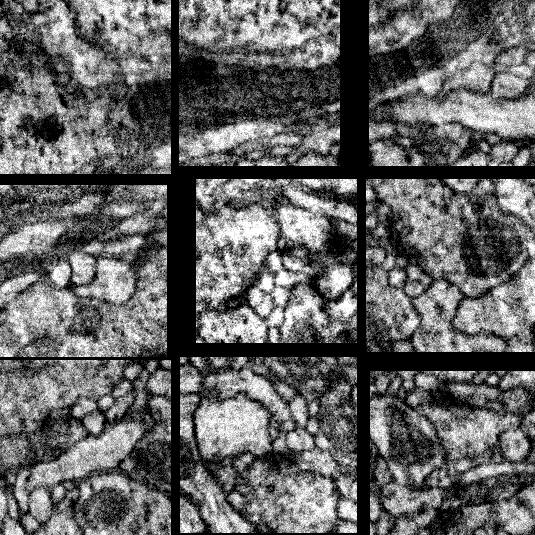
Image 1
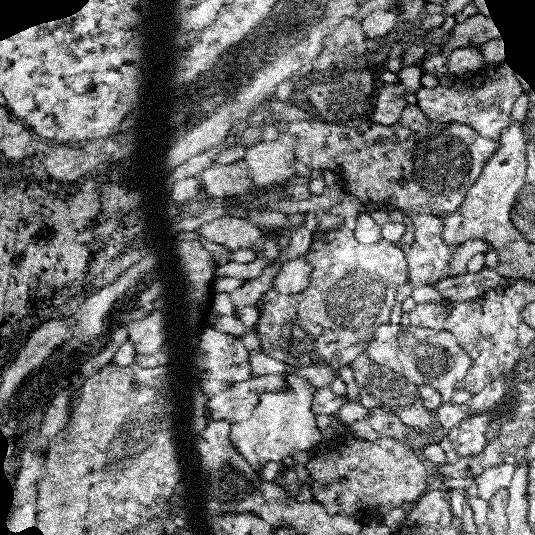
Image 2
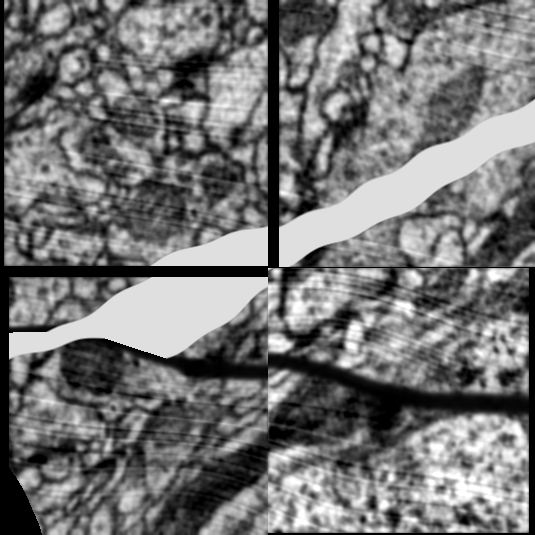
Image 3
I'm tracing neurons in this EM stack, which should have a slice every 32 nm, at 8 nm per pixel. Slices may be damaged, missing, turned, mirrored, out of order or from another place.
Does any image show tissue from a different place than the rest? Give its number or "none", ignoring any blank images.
none

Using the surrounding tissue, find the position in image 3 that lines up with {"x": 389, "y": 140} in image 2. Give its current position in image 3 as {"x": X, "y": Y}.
{"x": 140, "y": 394}

